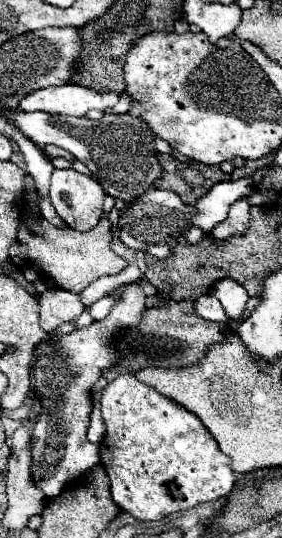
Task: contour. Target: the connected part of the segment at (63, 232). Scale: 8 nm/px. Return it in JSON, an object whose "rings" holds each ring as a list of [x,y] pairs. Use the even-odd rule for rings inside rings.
{"rings":[[[36,205],[26,207],[26,219],[20,223],[18,229],[18,243],[26,245],[28,263],[36,265],[42,271],[42,277],[50,277],[50,281],[56,287],[62,287],[72,293],[82,293],[92,281],[104,275],[116,275],[124,269],[126,259],[118,257],[110,249],[110,221],[102,219],[94,229],[90,231],[76,231],[72,227],[56,227],[50,221],[46,221]],[[26,219],[38,219],[44,233],[36,235],[30,231],[30,225]]]}

